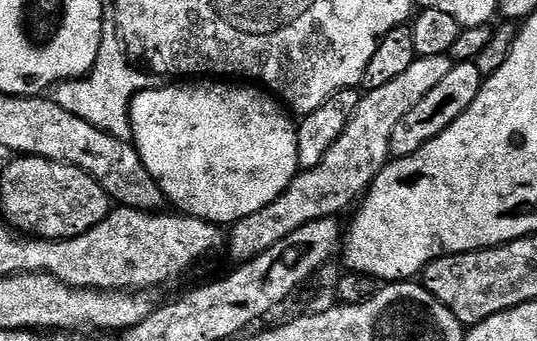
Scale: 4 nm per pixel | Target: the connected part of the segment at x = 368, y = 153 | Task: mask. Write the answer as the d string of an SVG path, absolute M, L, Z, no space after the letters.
M450 55L417 56L407 70L403 71L403 74L397 75L391 82L384 83L383 86L368 89L362 95L359 106L355 106L355 110L349 113L349 121L343 134L333 143L331 150L323 158L323 162L314 168L298 171L295 179L290 182L288 190L274 204L263 206L263 210L259 210L255 214L247 214L247 218L238 220L236 224L232 225L230 232L233 233L230 236L228 233L227 248L229 244L229 252L234 256L234 261L244 262L263 254L263 250L271 250L271 246L275 246L275 242L287 238L287 234L295 234L295 230L299 230L299 226L307 226L307 222L315 222L319 218L328 216L340 217L344 208L352 209L364 197L369 185L373 183L373 179L389 163L391 134L395 134L395 126L399 126L399 122L403 122L404 116L415 106L419 106L419 102L423 102L423 98L427 94L431 94L431 90L435 90L435 86L439 86L439 82L443 82L443 78L447 78L447 74L451 74L454 63L455 61Z

